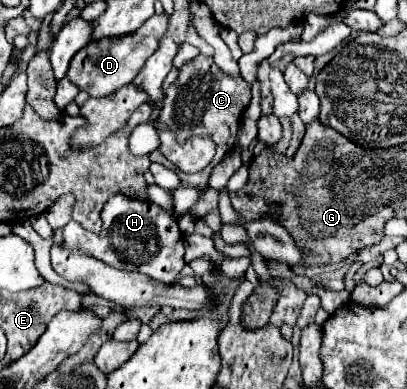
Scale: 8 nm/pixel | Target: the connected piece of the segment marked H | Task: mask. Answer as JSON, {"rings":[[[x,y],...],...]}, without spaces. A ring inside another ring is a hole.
{"rings":[[[114,195],[104,205],[102,221],[102,233],[98,235],[82,229],[76,221],[70,221],[62,229],[64,239],[60,245],[68,247],[70,251],[84,251],[86,255],[92,255],[94,259],[116,269],[150,275],[164,285],[176,283],[176,277],[184,267],[184,235],[170,211],[152,201],[138,201],[128,199],[126,195]]]}

